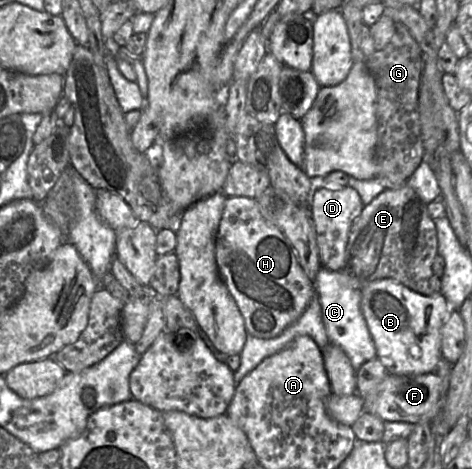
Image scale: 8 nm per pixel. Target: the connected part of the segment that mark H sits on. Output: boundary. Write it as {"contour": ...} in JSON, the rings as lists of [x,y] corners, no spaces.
{"contour":[[[226,198],[215,237],[215,259],[221,279],[243,316],[247,333],[254,337],[277,337],[302,315],[315,294],[314,282],[300,266],[291,242],[263,218],[253,198]]]}

